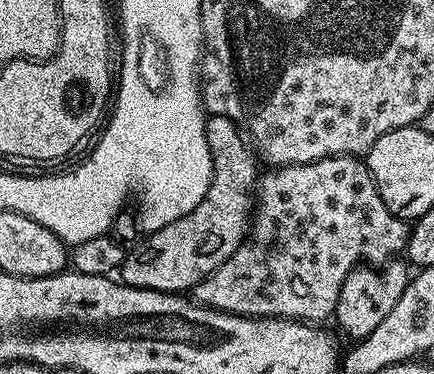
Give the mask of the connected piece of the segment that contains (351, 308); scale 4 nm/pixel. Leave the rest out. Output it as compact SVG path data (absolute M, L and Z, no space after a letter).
M402 259L387 261L381 267L365 263L357 265L348 275L348 279L344 279L344 287L340 287L340 299L332 314L333 320L338 320L339 327L348 336L354 337L352 339L369 337L399 302L411 278L411 266Z

